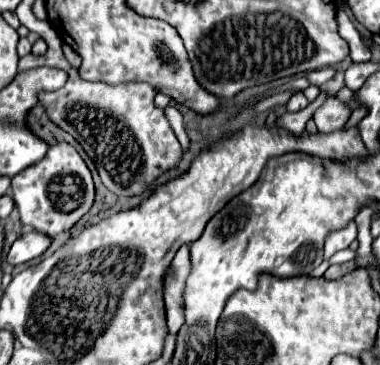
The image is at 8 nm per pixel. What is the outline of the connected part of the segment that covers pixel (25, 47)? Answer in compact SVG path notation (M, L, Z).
M30 32L29 37L19 39L19 43L17 43L17 55L19 55L19 57L23 57L23 55L31 53L33 43L35 43L39 38L40 36L37 33Z

